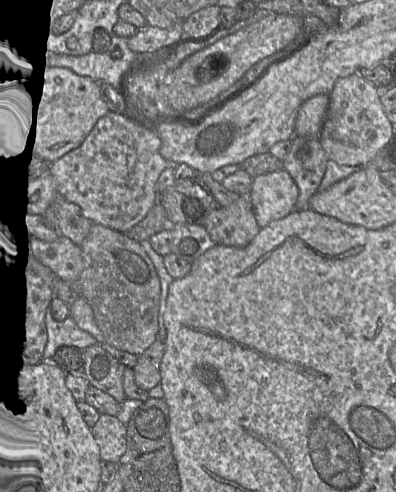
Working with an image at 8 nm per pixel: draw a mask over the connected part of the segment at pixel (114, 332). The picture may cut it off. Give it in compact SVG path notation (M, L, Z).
M97 223L92 224L90 232L81 244L80 248L82 252L83 269L79 278L75 283L66 283L60 278L56 277L53 281L53 297L57 296L65 303L70 305L76 295L81 295L86 299L93 310L96 324L104 336L104 342L121 351L135 354L136 356L141 355L157 339L158 334L158 313L160 308L161 283L154 264L138 241L131 239L126 233L116 231Z

